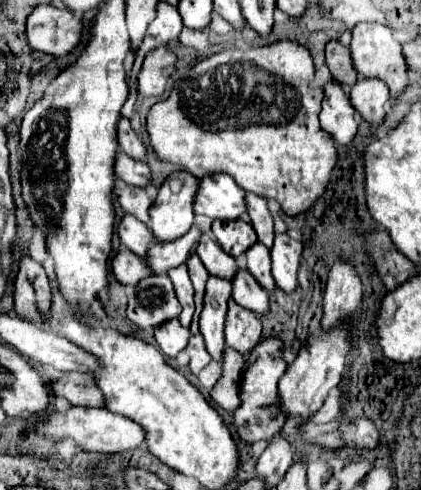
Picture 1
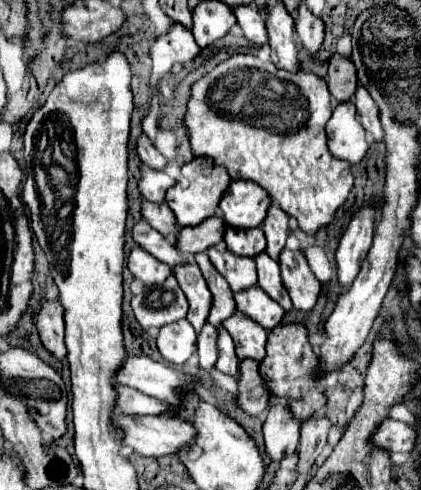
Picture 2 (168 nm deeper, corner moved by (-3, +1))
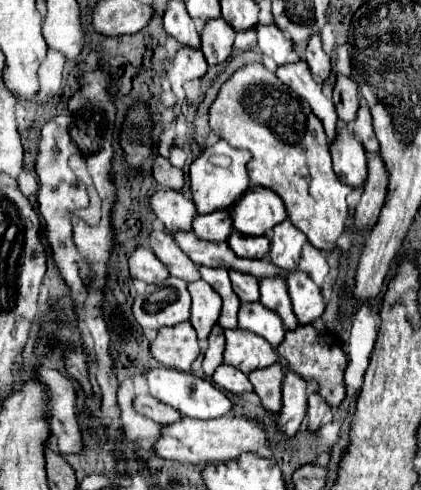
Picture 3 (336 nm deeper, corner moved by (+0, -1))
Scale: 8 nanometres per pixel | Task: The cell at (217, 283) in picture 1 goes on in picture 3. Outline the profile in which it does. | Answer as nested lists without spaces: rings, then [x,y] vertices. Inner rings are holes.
[[[225,362],[215,370],[213,374],[213,382],[223,388],[223,390],[229,390],[233,394],[241,394],[245,390],[253,390],[247,374],[239,372],[235,366],[227,366]]]

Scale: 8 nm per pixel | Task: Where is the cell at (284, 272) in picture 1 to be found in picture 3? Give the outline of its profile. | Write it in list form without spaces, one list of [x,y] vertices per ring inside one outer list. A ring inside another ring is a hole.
[[[295,270],[287,274],[287,288],[293,302],[293,312],[301,324],[313,324],[325,310],[325,300],[319,286],[303,272]]]

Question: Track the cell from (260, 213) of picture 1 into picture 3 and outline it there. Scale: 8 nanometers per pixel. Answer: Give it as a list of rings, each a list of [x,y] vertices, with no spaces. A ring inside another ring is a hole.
[[[287,218],[273,228],[273,238],[271,238],[271,250],[269,250],[269,258],[275,266],[283,268],[283,270],[295,270],[295,266],[299,264],[299,256],[301,256],[301,246],[307,242],[305,234],[301,230],[297,230]]]

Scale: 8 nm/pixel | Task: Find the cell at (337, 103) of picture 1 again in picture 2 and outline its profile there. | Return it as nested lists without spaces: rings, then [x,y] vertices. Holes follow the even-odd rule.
[[[352,102],[336,104],[330,124],[326,126],[330,154],[338,160],[346,160],[356,166],[362,162],[368,150],[368,140],[362,124],[358,122],[356,108]]]

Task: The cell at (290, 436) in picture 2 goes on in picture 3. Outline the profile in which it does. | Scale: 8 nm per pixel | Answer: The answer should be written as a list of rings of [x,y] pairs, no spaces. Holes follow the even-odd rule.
[[[287,372],[285,384],[283,384],[283,408],[275,418],[277,430],[287,438],[295,436],[299,424],[305,418],[305,410],[307,410],[305,386],[307,382],[301,376]]]

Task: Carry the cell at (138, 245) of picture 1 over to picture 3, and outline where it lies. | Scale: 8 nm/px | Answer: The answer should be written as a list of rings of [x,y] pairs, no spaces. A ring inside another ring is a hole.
[[[153,230],[149,234],[149,246],[155,252],[155,256],[169,268],[171,276],[183,278],[185,282],[199,280],[199,266],[189,260],[189,256],[183,254],[183,250],[175,244],[173,236],[169,232],[157,232]]]

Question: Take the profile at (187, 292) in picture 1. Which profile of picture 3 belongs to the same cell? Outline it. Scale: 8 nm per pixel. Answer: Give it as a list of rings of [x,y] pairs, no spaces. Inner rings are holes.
[[[203,280],[191,282],[187,284],[187,290],[191,294],[191,326],[197,332],[199,344],[201,344],[201,352],[207,348],[207,336],[213,328],[213,324],[219,318],[221,312],[221,296]]]

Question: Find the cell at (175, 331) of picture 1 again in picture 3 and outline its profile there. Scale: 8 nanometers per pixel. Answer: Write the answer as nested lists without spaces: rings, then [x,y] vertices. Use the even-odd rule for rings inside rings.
[[[183,322],[171,328],[161,328],[157,338],[151,342],[151,354],[167,368],[189,372],[191,362],[199,356],[199,344],[193,326]]]

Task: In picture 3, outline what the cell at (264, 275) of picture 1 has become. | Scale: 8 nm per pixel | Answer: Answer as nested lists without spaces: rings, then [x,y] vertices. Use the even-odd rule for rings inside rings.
[[[271,276],[271,280],[259,280],[259,294],[261,294],[259,300],[281,316],[285,330],[293,330],[299,324],[291,308],[287,284],[281,276]]]

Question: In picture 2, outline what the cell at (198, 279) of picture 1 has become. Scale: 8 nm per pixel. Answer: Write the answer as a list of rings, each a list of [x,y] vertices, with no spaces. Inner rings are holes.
[[[206,252],[196,254],[196,264],[200,266],[210,292],[214,294],[214,306],[210,310],[210,318],[208,322],[212,326],[220,326],[226,318],[230,318],[236,310],[236,302],[234,302],[234,292],[230,290],[228,282],[222,278],[222,274],[218,274],[218,270],[212,266],[210,258]]]

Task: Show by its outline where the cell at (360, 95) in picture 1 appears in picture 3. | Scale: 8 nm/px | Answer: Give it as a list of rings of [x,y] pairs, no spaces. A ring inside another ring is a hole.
[[[361,100],[357,118],[353,120],[351,128],[353,128],[355,136],[363,142],[363,146],[365,146],[367,152],[377,152],[377,150],[379,150],[379,142],[377,142],[377,138],[375,138],[373,124],[371,124],[371,114],[369,114],[369,108],[367,108],[367,104],[365,104],[363,100]]]

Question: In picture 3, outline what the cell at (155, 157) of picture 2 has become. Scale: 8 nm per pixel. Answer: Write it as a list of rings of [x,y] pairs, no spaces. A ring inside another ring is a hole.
[[[157,156],[155,162],[153,162],[153,178],[163,188],[175,188],[175,190],[179,190],[183,186],[183,172],[179,168],[175,168],[163,156]]]

